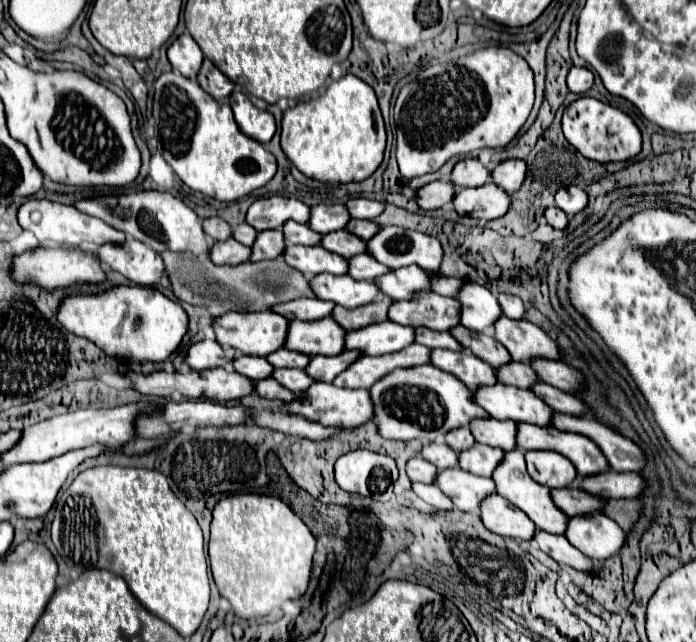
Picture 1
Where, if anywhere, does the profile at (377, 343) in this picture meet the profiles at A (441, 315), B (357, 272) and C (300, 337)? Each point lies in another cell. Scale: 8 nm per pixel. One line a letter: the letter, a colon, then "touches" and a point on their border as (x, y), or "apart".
A: touches (401, 324)
B: apart
C: touches (343, 340)

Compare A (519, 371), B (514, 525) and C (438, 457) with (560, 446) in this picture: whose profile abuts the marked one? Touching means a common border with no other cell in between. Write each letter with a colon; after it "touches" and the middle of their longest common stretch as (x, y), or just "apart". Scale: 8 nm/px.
A: apart
B: apart
C: apart

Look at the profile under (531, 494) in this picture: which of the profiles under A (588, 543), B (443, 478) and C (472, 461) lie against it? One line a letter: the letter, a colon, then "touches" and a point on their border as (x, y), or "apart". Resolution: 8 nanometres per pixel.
A: touches (566, 525)
B: touches (494, 483)
C: touches (498, 465)

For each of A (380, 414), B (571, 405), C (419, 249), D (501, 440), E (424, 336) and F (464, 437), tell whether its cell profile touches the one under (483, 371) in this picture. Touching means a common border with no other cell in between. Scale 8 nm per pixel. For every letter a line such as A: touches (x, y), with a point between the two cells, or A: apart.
A: touches (452, 374)
B: apart
C: apart
D: apart
E: touches (447, 349)
F: apart

